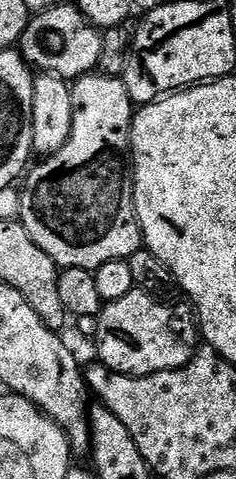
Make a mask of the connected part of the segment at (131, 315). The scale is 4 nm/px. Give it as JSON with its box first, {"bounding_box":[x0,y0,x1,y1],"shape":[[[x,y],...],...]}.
{"bounding_box":[94,291,198,377],"shape":[[[134,291],[122,299],[110,301],[100,311],[98,331],[94,338],[99,360],[107,369],[145,377],[167,369],[177,369],[192,358],[198,348],[198,333],[184,313],[175,313],[165,302]]]}

